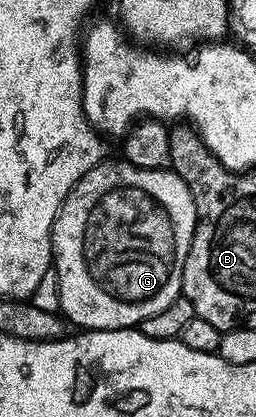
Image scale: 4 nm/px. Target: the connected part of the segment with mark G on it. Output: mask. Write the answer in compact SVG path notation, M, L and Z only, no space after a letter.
M102 160L66 196L62 208L52 225L52 237L50 243L54 255L54 278L56 274L56 286L60 289L60 306L63 317L67 319L73 327L85 330L126 330L139 327L146 316L154 316L154 312L162 312L162 308L167 308L175 298L181 297L182 291L182 268L186 264L188 249L192 243L192 234L196 230L196 205L192 199L190 188L171 169L147 170L130 166L123 160L108 162Z

